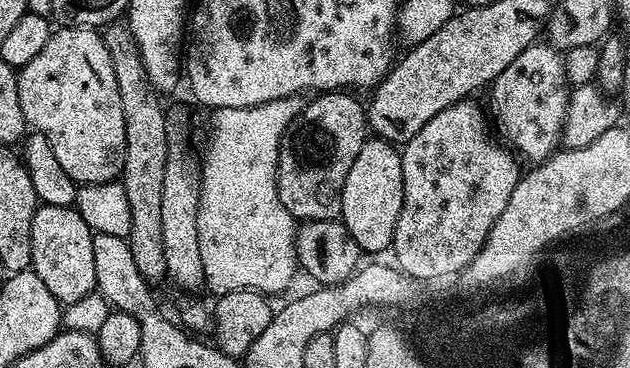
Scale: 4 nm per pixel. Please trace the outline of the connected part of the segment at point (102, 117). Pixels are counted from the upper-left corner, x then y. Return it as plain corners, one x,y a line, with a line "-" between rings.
62,25
51,34
48,45
44,45
44,49
40,49
40,53
36,53
36,57
32,57
32,61
28,61
28,65
24,65
18,72
18,92
20,93
20,109
24,113
27,124
35,132
43,134
47,141
51,143
52,152
60,161
60,167
64,172
68,173
68,177
74,179
78,185
84,183
112,183
115,182
122,174
122,166
124,165
124,109
120,105
120,93
116,89
116,73
112,73
112,57
108,57
108,49
104,45
101,34
93,27
76,27
73,25

